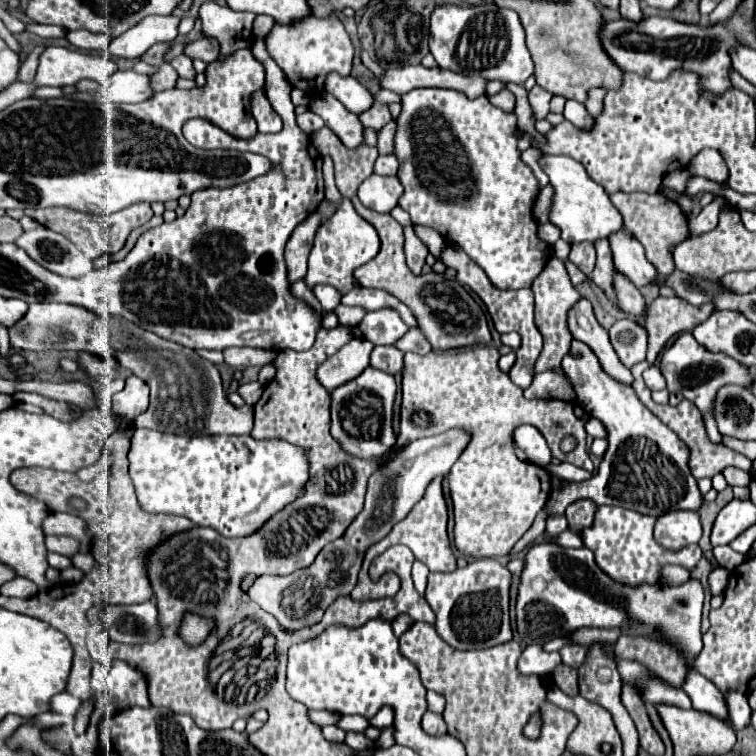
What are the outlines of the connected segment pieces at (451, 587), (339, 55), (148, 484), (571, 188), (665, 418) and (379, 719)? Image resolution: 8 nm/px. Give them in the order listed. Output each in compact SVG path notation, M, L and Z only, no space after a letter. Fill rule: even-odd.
M479 558L453 572L431 572L425 598L437 614L437 634L457 650L481 650L511 640L509 626L511 572L497 560Z
M307 16L303 20L293 20L291 24L275 24L265 42L269 54L279 64L289 84L293 88L301 88L309 98L323 94L325 76L329 76L331 72L347 76L349 68L353 66L355 48L343 24L335 16L329 18Z
M135 430L129 474L143 510L181 514L197 526L211 526L225 538L237 538L259 530L267 518L295 500L309 478L309 466L303 450L283 440L173 436Z
M543 154L539 158L539 166L549 176L549 184L553 186L553 198L549 206L549 222L561 230L561 238L569 244L573 242L595 242L597 238L607 238L613 230L623 228L623 218L619 210L611 204L603 186L593 182L585 172L583 164L569 156L553 156Z
M645 360L642 364L635 364L630 371L633 374L633 390L637 394L637 398L663 422L667 424L689 448L689 468L691 468L691 474L701 480L701 478L713 478L715 474L723 472L727 466L735 466L735 468L741 468L741 470L749 470L751 468L751 460L749 458L743 458L741 454L735 454L733 450L729 450L725 444L713 444L709 438L707 438L707 432L705 432L705 426L703 426L703 420L701 420L701 412L697 410L697 406L693 402L687 402L683 400L679 406L661 406L661 404L655 404L651 400L651 390L647 390L647 386L643 384L642 373L648 369L651 365Z
M387 708L379 710L379 714L377 714L377 716L371 720L371 726L379 728L379 730L389 728L389 724L393 724L393 714L391 714L391 710L387 710Z

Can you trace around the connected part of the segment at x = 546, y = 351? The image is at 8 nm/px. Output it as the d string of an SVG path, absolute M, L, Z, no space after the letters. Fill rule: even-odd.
M555 256L551 258L551 262L547 262L547 266L535 278L531 290L535 294L535 324L543 336L543 342L545 342L541 356L535 362L535 372L547 372L547 370L559 368L563 356L569 352L569 344L571 344L573 336L567 328L567 310L581 298L581 294L573 288L563 262Z

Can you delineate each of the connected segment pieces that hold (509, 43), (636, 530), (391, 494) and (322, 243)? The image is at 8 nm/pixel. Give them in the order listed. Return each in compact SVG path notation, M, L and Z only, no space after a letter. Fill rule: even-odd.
M487 2L479 6L437 6L431 16L429 48L441 68L457 74L515 84L523 84L533 74L533 62L525 46L519 16L513 10L499 10Z
M597 506L593 524L581 530L581 540L583 540L583 546L595 554L597 566L609 578L613 578L619 584L633 586L633 588L641 584L659 584L661 568L667 564L683 566L689 572L695 570L697 562L703 557L699 546L697 544L683 546L681 550L677 550L677 554L671 550L665 550L653 538L653 526L655 526L653 516L645 516L645 514L619 508L619 506Z
M453 428L433 438L415 440L409 446L393 452L393 456L377 472L371 474L367 482L365 506L349 524L345 534L329 542L317 554L315 562L307 568L295 570L287 576L259 576L255 586L249 590L249 598L257 602L265 612L273 614L287 630L299 630L303 626L319 622L327 606L339 594L351 594L367 546L379 542L387 532L391 532L395 522L403 520L409 514L415 502L423 498L427 482L431 482L431 478L435 478L437 474L447 474L469 442L471 432L463 428Z
M343 200L335 214L321 224L321 228L315 234L315 244L309 256L309 272L305 276L309 286L315 284L331 284L337 290L353 290L355 288L355 280L353 280L353 270L365 262L369 262L371 258L375 258L379 252L379 236L375 232L375 228L363 220L351 200Z

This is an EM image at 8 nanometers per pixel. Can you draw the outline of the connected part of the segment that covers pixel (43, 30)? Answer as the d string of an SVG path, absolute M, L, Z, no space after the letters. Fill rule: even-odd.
M33 24L33 26L27 26L31 32L39 34L41 38L63 38L67 34L65 28L61 26L43 26L43 24Z

